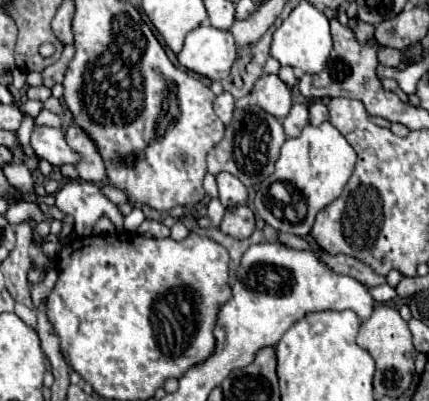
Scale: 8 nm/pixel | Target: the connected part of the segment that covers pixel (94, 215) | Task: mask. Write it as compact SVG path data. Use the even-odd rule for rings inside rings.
M67 181L57 193L57 207L73 215L75 219L75 233L79 237L89 237L93 231L93 225L101 217L109 217L117 231L123 231L123 215L119 213L117 205L111 203L107 197L101 195L99 187L95 183L87 181Z

